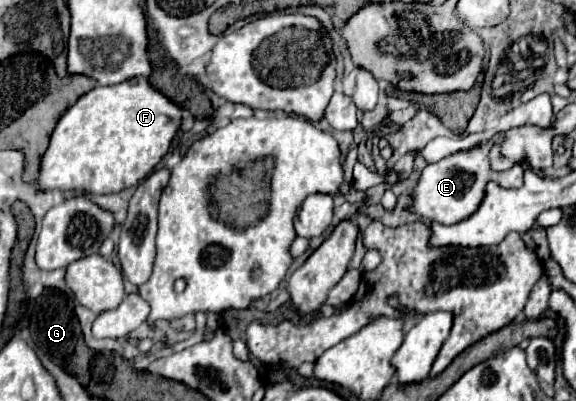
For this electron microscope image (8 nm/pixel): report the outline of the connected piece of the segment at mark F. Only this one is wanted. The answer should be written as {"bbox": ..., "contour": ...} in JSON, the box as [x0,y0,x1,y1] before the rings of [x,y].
{"bbox":[37,78,183,194],"contour":[[[131,78],[113,86],[97,84],[93,90],[83,94],[59,120],[51,136],[51,144],[41,158],[41,176],[37,188],[111,194],[139,184],[169,152],[171,142],[181,126],[181,114],[183,108],[169,100],[163,92],[155,90],[147,78]]]}

